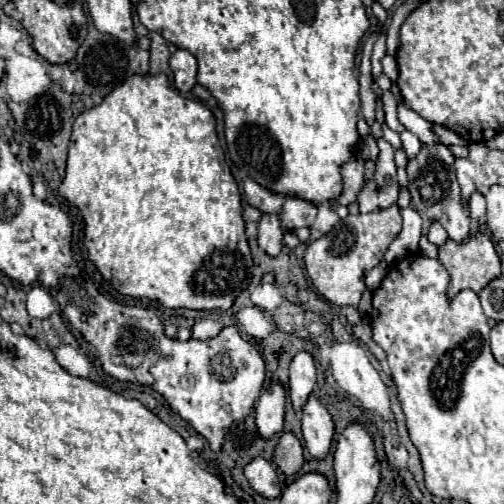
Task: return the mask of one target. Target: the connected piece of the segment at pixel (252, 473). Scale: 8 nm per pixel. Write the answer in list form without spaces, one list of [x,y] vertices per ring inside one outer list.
[[[254,458],[246,468],[244,476],[254,492],[258,492],[264,498],[276,498],[280,496],[280,482],[278,474],[272,468],[272,464],[264,458]]]

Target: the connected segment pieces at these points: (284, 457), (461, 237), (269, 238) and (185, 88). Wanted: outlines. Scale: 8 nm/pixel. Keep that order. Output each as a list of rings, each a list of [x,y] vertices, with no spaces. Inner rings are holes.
[[[284,432],[280,436],[278,446],[274,448],[274,462],[286,476],[294,476],[296,472],[300,472],[304,464],[302,444],[298,442],[298,438],[292,432]]]
[[[422,146],[418,158],[408,162],[408,178],[410,178],[410,196],[412,206],[420,214],[426,214],[430,220],[438,220],[446,232],[448,238],[462,244],[470,236],[470,218],[468,218],[468,204],[460,196],[460,186],[454,176],[454,154],[448,150],[448,146]]]
[[[264,214],[258,222],[258,246],[268,256],[278,256],[282,250],[282,224],[276,214]]]
[[[176,50],[170,56],[170,68],[174,72],[174,86],[180,92],[190,92],[196,86],[196,58],[186,50]]]

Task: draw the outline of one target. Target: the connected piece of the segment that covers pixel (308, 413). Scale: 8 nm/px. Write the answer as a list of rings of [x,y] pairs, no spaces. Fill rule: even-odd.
[[[310,396],[302,410],[302,436],[312,458],[322,460],[330,452],[334,422],[316,396]]]

